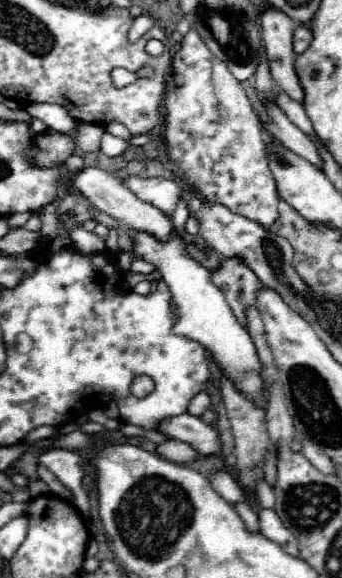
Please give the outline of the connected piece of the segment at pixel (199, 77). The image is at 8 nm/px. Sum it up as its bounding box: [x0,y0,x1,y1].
[166,27,278,227]

